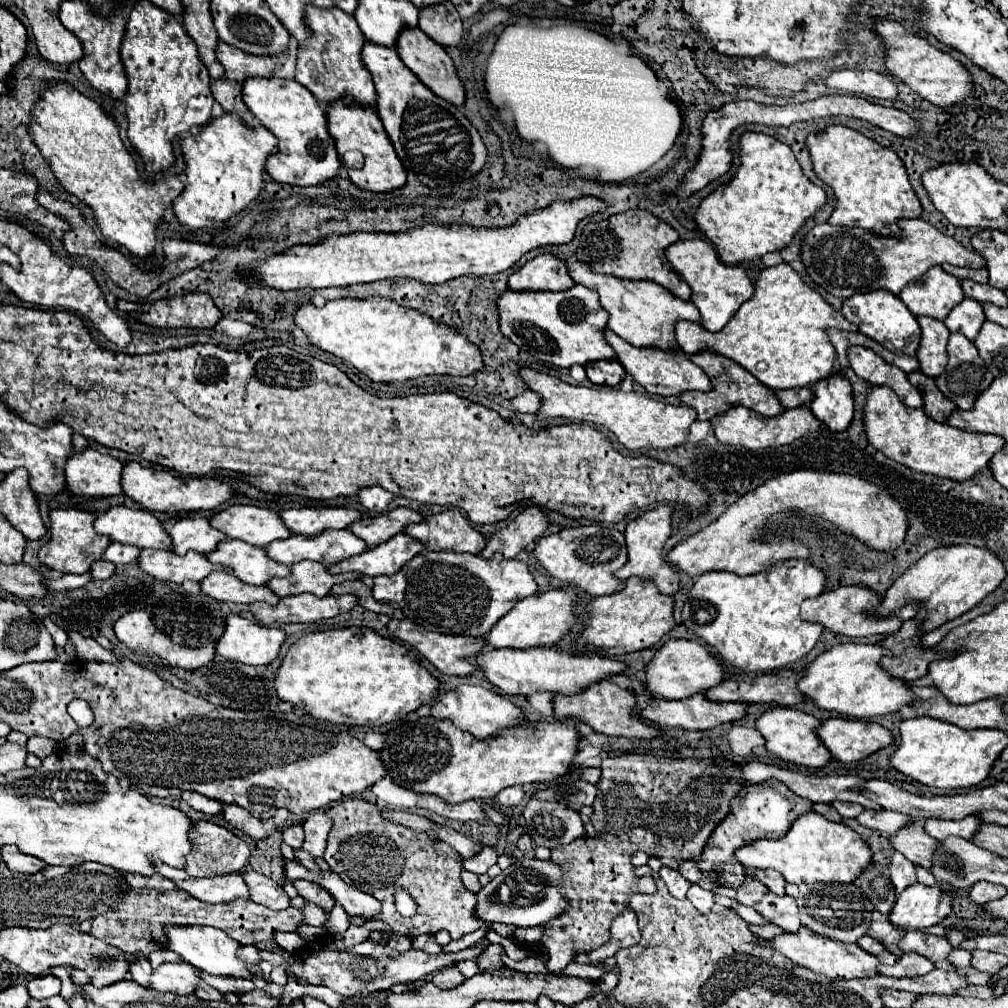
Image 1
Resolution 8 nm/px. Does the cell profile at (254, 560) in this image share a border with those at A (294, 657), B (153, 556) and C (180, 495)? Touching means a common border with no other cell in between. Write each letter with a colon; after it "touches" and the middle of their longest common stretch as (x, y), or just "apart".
A: apart
B: touches (214, 562)
C: apart

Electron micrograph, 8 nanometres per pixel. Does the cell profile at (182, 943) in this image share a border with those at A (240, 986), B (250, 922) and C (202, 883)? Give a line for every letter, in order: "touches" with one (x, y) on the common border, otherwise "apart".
A: touches (226, 976)
B: touches (200, 925)
C: apart

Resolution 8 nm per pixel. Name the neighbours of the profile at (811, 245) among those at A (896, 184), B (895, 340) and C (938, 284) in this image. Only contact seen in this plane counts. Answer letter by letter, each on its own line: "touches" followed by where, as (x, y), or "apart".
A: touches (874, 232)
B: touches (872, 290)
C: touches (918, 278)

